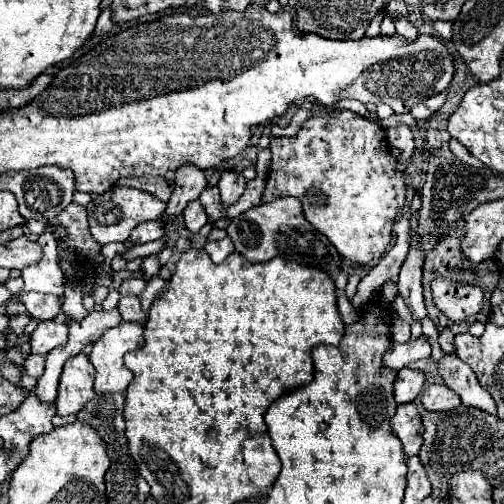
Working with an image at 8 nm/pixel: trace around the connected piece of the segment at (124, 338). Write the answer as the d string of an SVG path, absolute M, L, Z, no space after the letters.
M121 323L119 327L107 329L101 339L95 341L93 351L89 355L89 361L93 363L97 377L95 377L95 393L121 393L127 389L127 385L133 379L133 373L125 367L123 363L123 355L127 351L133 351L137 347L143 347L145 339L143 339L143 327L139 323Z

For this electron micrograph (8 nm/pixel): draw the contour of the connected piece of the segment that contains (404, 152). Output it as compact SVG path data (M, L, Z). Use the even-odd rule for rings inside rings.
M409 125L390 127L386 130L386 136L389 143L401 151L399 167L407 167L409 157L415 153L415 135L411 127Z

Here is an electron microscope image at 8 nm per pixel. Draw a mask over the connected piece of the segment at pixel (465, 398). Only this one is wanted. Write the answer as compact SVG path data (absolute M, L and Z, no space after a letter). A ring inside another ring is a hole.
M443 355L439 361L439 373L449 389L459 393L461 403L467 407L483 409L485 413L497 417L497 407L493 397L479 385L475 373L467 363L463 363L457 355Z

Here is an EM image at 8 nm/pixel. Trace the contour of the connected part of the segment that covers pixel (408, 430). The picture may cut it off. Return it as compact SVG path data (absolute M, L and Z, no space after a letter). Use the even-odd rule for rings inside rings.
M405 403L397 407L397 413L391 419L391 431L403 443L405 457L419 453L423 443L423 423L415 409L415 403Z

